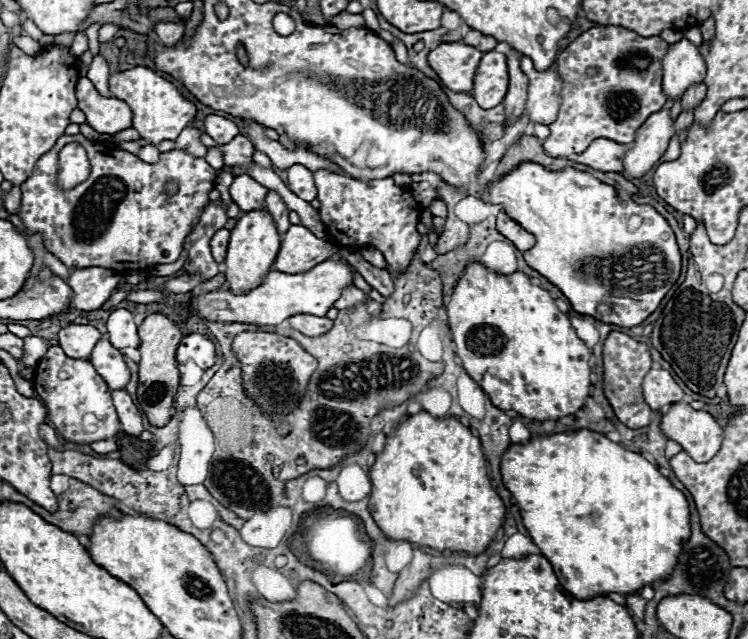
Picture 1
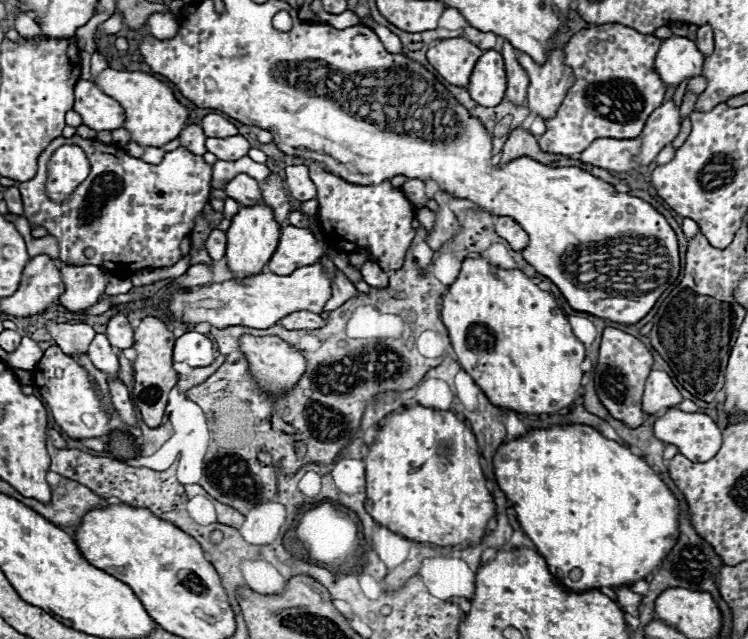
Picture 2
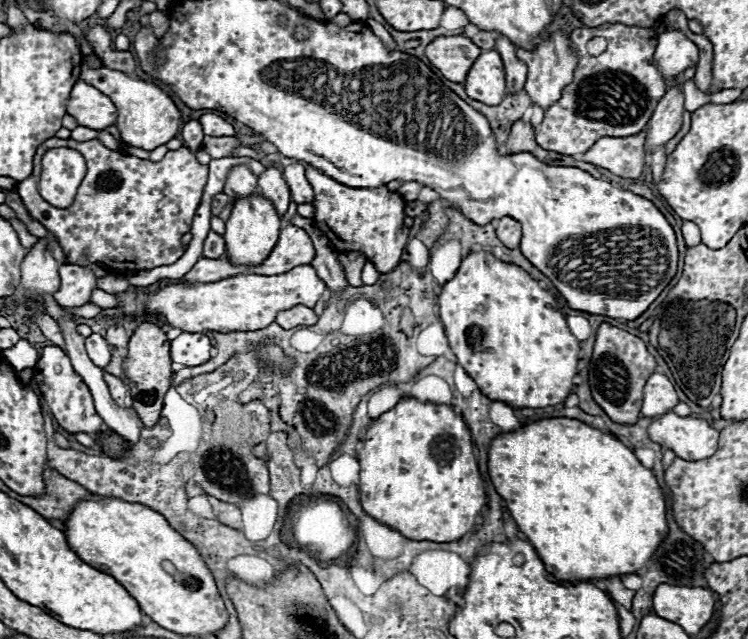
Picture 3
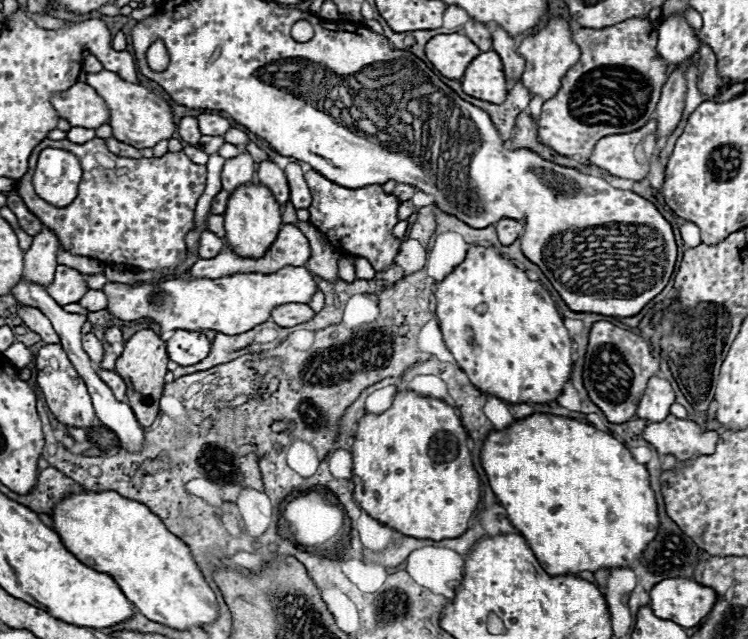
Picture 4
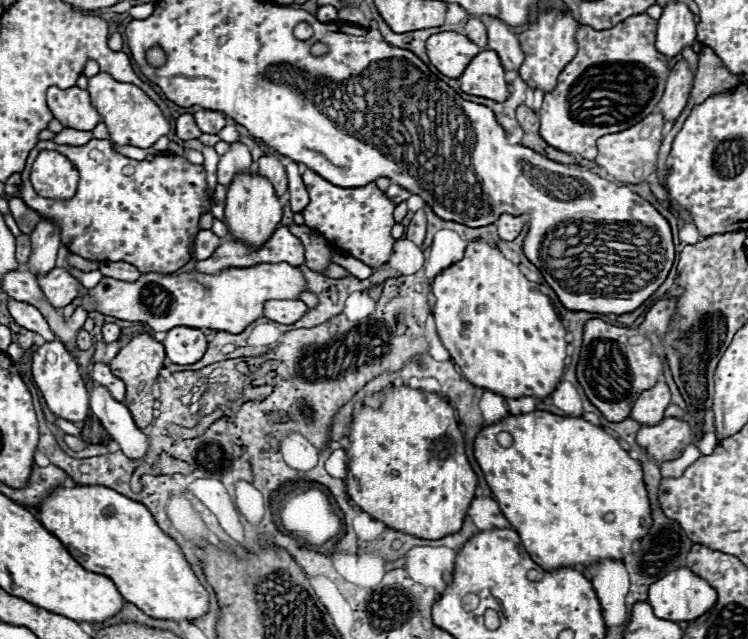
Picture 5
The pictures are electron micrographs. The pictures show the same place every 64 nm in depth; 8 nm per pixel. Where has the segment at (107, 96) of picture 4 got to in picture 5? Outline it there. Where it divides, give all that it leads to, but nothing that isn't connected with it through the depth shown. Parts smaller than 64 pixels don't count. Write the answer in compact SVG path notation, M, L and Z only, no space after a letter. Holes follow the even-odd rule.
M98 72L96 76L88 78L88 92L92 96L92 104L102 114L102 120L108 126L110 140L114 144L150 148L158 138L170 132L170 122L166 120L160 106L142 88L134 84L118 82L108 72Z

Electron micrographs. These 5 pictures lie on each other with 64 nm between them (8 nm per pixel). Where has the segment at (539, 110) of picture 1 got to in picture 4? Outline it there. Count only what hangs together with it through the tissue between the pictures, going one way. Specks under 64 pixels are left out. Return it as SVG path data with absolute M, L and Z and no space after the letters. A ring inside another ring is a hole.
M552 18L552 20L548 20L548 24L542 30L534 32L532 36L526 36L518 46L518 54L526 60L522 84L534 96L540 96L542 100L550 100L550 98L556 96L556 92L560 90L562 78L580 58L580 50L572 42L572 30L570 30L568 22L562 20L562 18Z

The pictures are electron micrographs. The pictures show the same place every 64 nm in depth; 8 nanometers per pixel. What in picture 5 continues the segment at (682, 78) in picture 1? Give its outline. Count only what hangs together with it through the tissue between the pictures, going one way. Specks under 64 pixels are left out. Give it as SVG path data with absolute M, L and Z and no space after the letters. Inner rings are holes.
M668 4L658 20L656 48L668 58L676 58L696 42L696 24L686 4Z

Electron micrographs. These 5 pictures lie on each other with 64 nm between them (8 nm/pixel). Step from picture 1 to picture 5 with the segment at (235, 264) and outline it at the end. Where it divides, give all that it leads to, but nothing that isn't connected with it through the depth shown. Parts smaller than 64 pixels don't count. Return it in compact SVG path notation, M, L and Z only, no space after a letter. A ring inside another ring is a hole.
M240 174L234 178L232 186L228 186L224 218L234 240L250 246L252 250L258 250L278 228L282 220L282 204L266 178L260 178L258 174Z

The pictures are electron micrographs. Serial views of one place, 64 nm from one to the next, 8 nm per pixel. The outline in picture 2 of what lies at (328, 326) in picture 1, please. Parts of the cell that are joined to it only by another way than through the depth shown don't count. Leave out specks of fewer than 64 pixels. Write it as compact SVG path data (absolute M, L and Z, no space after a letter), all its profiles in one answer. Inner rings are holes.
M300 310L300 312L292 312L292 314L284 316L280 320L280 326L288 328L288 330L306 330L306 332L312 332L312 330L318 330L318 328L326 326L326 320L322 316L318 316L318 314Z

